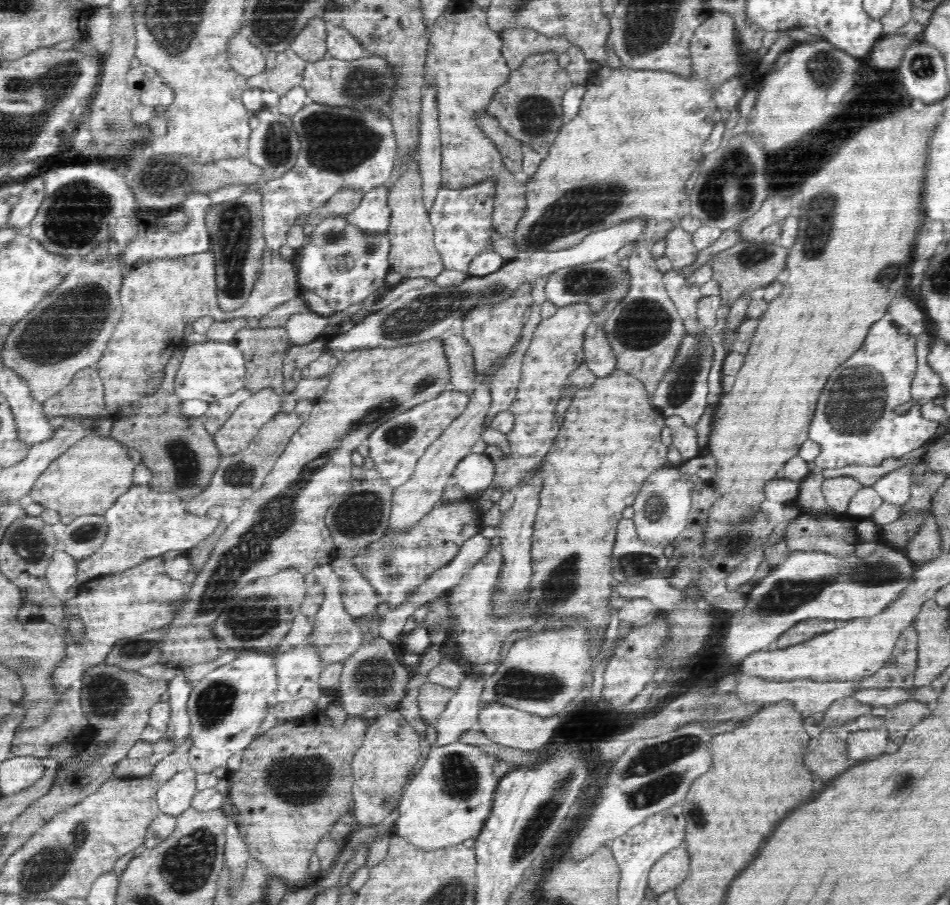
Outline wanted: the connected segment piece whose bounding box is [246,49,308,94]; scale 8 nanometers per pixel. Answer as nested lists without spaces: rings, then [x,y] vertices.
[[[292,50],[284,51],[277,56],[276,66],[271,71],[247,77],[248,86],[274,88],[284,94],[288,88],[301,84],[303,72],[308,63],[300,59]]]

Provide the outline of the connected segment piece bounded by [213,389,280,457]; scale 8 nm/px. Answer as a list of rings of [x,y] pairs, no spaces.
[[[274,389],[256,391],[251,398],[230,416],[229,420],[213,435],[221,457],[246,450],[259,431],[280,413],[280,397]]]

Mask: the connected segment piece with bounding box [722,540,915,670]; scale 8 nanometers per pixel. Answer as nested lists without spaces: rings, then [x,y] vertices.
[[[881,540],[875,551],[864,558],[855,554],[840,558],[818,551],[789,552],[782,564],[771,568],[770,574],[754,584],[747,594],[746,606],[730,620],[722,642],[726,656],[722,670],[728,670],[752,652],[766,648],[802,620],[828,618],[840,621],[880,614],[906,590],[914,571],[914,562],[903,550]]]

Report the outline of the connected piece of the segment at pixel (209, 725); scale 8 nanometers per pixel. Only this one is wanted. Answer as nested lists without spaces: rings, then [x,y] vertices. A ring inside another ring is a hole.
[[[240,652],[238,660],[215,668],[206,678],[192,685],[186,710],[190,723],[190,740],[192,746],[188,750],[190,766],[198,774],[208,772],[225,773],[228,760],[248,748],[257,737],[258,728],[266,718],[266,706],[274,702],[278,680],[276,666],[270,654],[262,652]],[[228,682],[228,684],[218,684]]]

